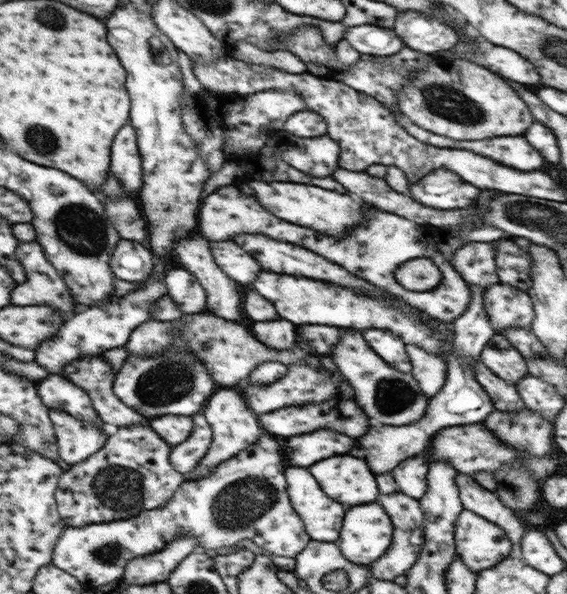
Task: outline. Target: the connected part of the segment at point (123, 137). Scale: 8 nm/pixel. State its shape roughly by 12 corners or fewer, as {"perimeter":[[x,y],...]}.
{"perimeter":[[136,132],[114,138],[109,173],[138,196],[143,185]]}

